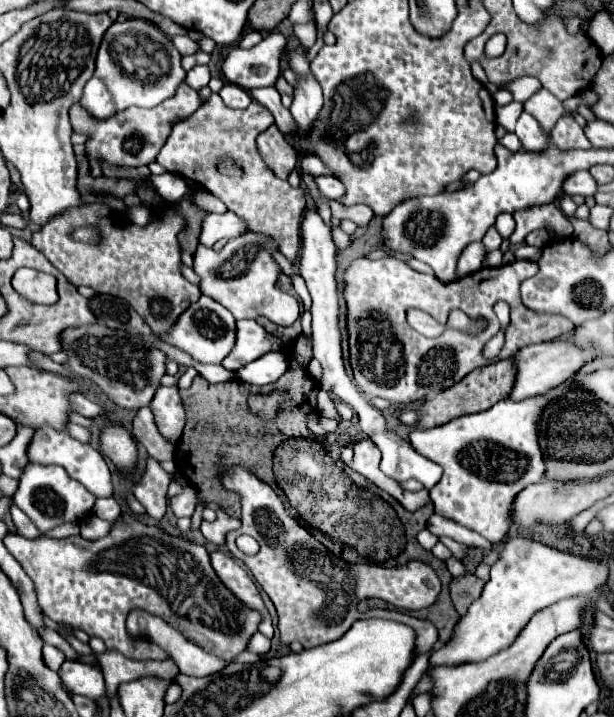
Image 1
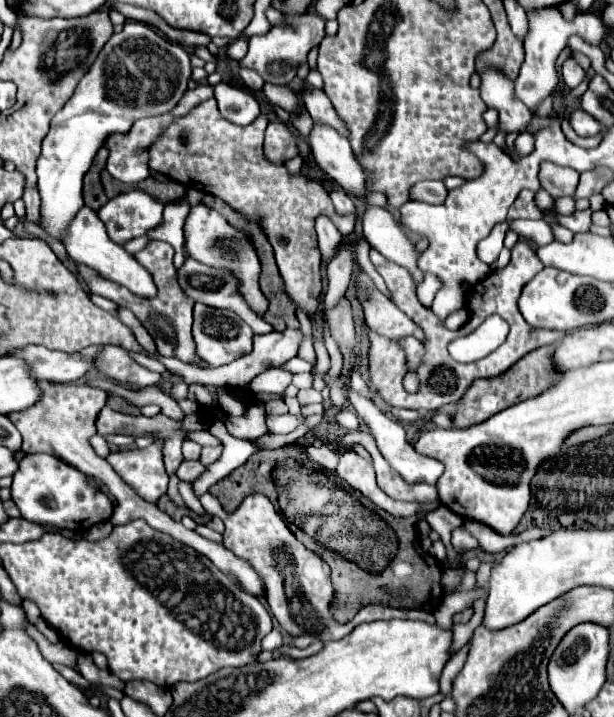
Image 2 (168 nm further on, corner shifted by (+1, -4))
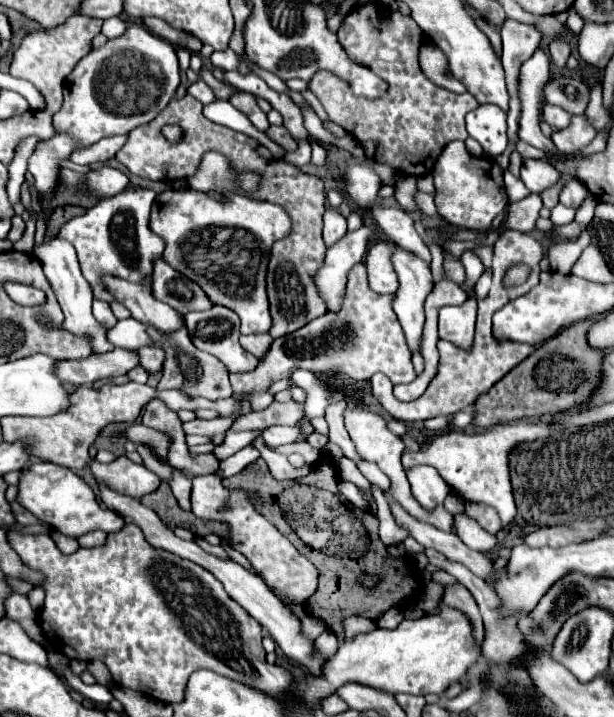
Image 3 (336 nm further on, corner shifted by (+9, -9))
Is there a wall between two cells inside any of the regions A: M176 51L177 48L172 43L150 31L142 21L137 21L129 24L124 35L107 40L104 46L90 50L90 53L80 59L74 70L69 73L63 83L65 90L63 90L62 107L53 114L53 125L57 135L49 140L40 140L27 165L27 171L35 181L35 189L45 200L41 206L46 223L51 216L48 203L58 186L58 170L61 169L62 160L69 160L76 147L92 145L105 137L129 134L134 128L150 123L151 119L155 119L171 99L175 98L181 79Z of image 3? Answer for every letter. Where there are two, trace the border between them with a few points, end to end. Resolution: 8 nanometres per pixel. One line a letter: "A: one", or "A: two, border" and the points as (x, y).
A: one

